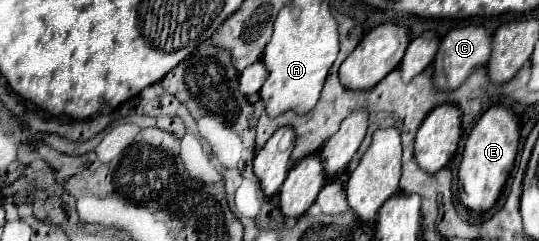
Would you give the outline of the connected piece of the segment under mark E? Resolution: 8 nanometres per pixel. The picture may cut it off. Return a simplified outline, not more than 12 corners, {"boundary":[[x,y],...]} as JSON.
{"boundary":[[491,106],[471,128],[459,200],[489,210],[517,156],[517,116]]}

